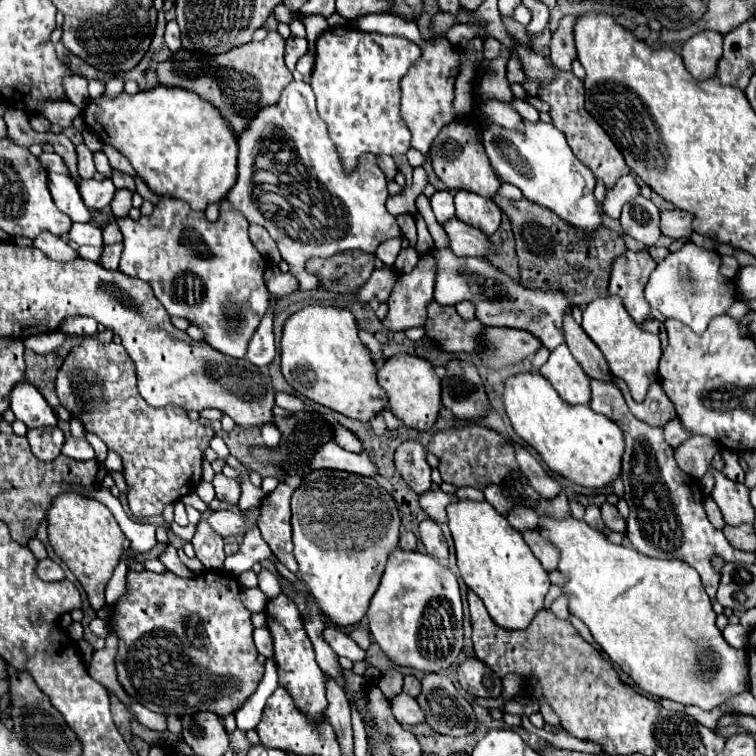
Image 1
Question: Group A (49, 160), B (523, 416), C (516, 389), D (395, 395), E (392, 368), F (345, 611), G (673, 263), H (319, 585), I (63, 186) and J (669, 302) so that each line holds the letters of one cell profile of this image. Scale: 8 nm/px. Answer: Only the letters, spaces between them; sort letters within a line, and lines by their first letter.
A
B C
D E
F H
G J
I

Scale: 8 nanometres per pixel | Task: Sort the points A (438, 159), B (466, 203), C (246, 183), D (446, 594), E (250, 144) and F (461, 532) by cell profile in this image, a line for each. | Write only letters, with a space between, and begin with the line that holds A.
A
B
C E
D
F

